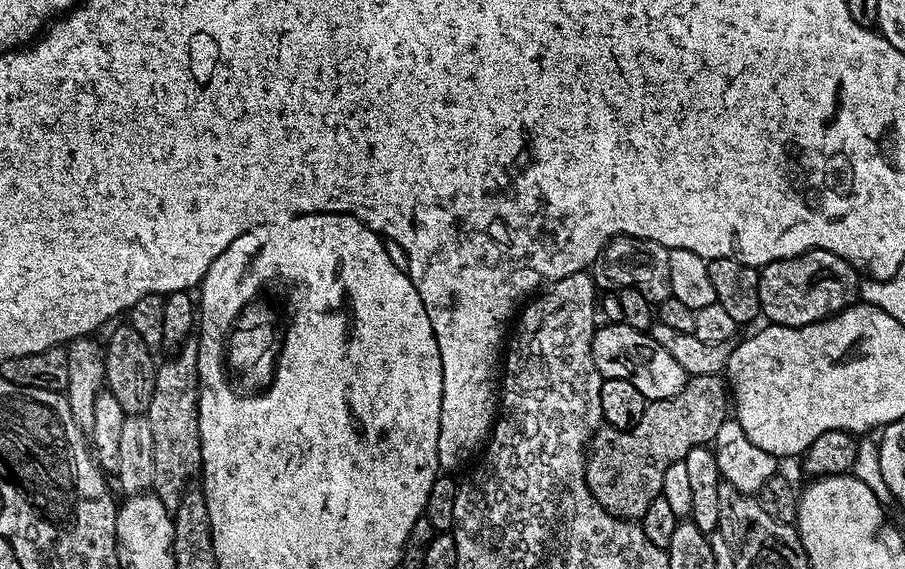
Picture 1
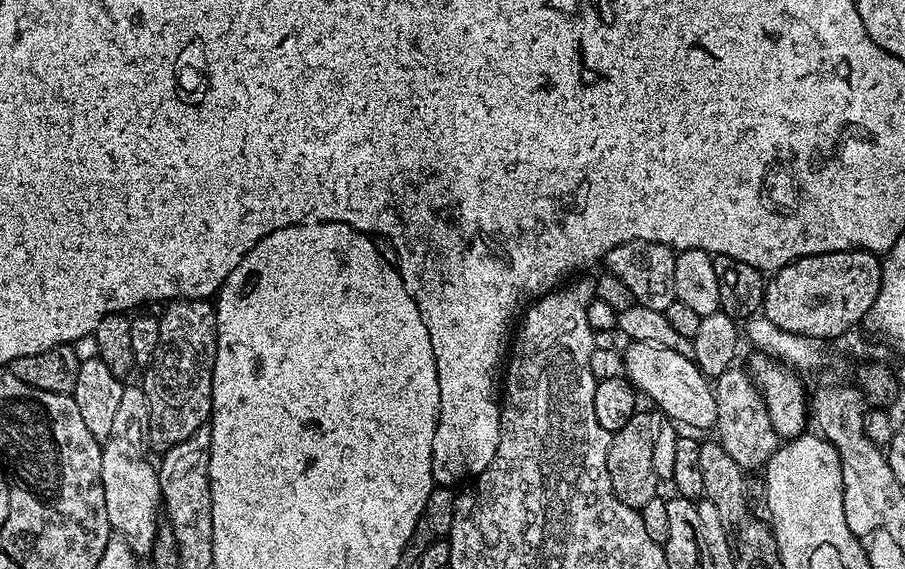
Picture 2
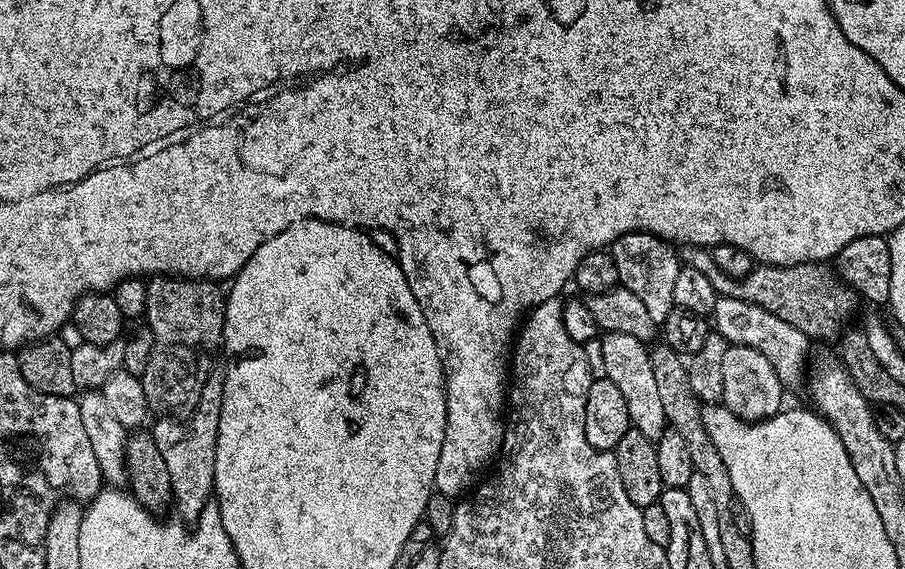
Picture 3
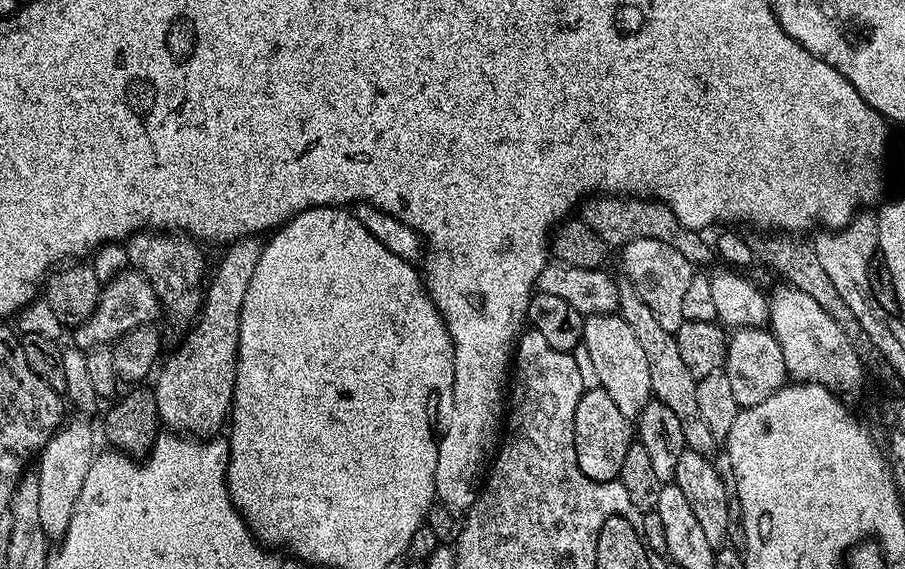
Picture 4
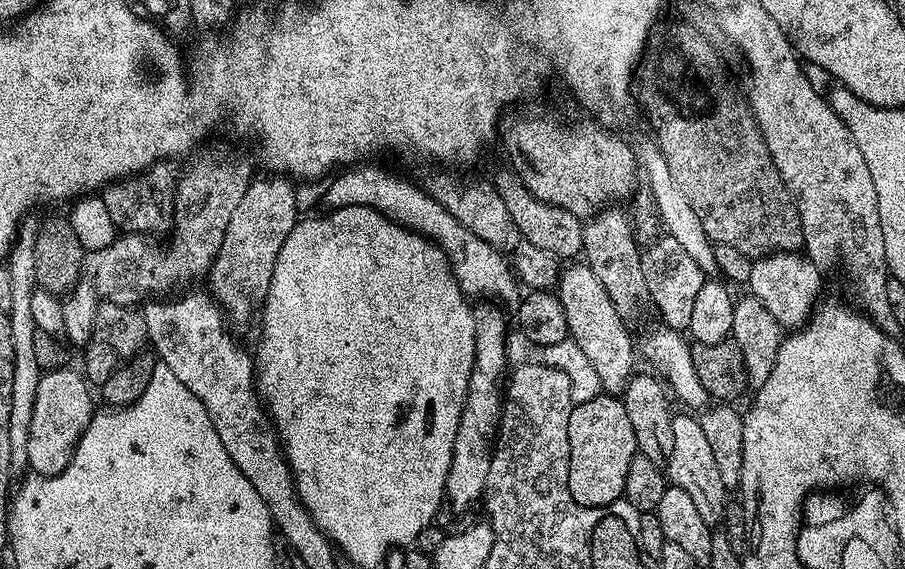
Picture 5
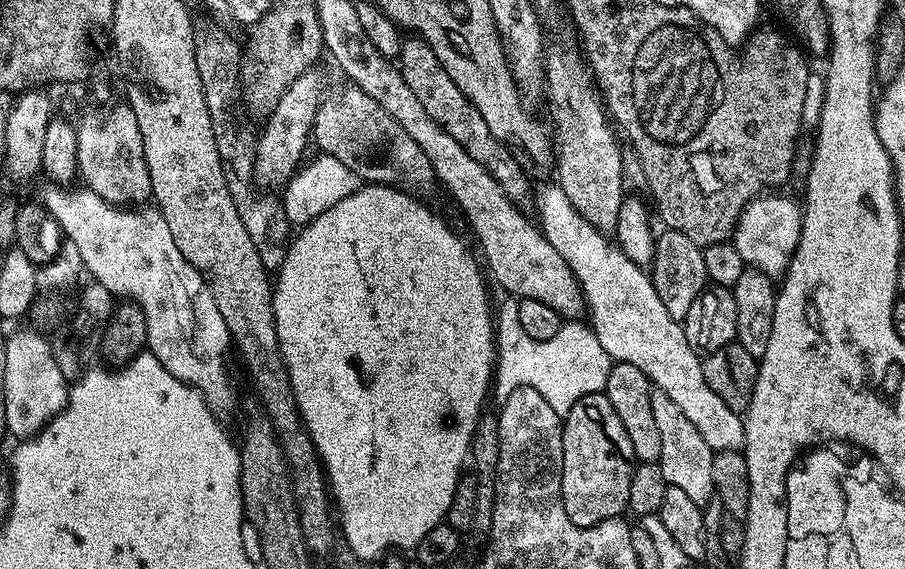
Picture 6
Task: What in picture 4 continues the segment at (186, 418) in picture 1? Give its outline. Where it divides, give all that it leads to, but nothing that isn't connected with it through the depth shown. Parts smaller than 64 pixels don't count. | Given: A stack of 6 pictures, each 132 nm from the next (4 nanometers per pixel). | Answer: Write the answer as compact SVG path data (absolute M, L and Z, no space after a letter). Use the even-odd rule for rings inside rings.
M141 230L128 237L126 241L129 265L135 266L154 286L154 294L160 300L161 309L165 313L172 312L176 320L195 321L196 313L204 302L206 272L204 276L204 256L200 253L201 245L187 234L177 234L172 230Z

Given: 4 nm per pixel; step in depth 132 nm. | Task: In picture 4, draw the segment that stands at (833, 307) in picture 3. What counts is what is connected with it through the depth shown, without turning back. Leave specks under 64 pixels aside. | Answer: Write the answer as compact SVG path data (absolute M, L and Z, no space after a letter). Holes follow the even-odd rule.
M596 194L585 199L582 204L582 218L602 238L609 249L619 250L630 242L638 242L638 238L654 238L654 242L666 242L666 246L674 246L686 262L694 266L708 264L714 260L714 252L703 240L701 233L695 228L682 226L678 218L674 218L674 210L661 200L641 198L638 196L621 196L619 194Z

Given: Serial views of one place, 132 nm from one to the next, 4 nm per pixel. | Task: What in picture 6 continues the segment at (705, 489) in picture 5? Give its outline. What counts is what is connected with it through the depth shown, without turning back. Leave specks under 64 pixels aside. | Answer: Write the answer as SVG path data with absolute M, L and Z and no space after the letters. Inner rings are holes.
M659 390L653 391L650 406L654 410L654 422L662 437L662 454L659 466L662 478L670 488L677 488L698 505L706 505L716 494L714 486L714 453L710 446L706 446L706 438L698 430L694 422L686 414L682 414L679 400L670 398L670 394Z

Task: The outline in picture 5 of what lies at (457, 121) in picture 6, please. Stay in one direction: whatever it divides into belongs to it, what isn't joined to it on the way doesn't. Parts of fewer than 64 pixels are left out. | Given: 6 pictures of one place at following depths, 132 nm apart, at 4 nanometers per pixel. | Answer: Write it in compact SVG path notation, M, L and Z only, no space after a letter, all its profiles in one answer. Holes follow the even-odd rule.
M504 166L504 169L490 180L490 184L506 204L510 218L521 232L522 238L526 238L541 250L550 250L550 254L554 254L557 258L565 258L564 256L576 258L583 253L585 221L581 217L570 214L570 210L562 210L558 206L534 198L534 194L526 190L526 186L511 167Z

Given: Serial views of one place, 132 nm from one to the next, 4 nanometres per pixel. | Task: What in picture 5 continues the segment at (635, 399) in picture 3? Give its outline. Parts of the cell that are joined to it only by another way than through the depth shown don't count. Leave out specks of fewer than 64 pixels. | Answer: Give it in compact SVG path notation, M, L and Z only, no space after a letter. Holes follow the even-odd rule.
M572 262L569 264L572 265L569 268L567 265L558 277L558 295L562 302L562 310L566 310L566 326L568 327L569 337L582 348L583 353L586 354L591 365L594 366L601 389L608 394L623 393L624 387L628 384L628 380L637 367L637 365L635 366L636 356L638 360L637 347L635 350L632 346L632 338L628 334L627 326L624 325L625 317L620 309L614 306L614 302L610 302L610 294L606 294L606 286L602 286L602 282L598 282L594 270L590 270L587 263Z

